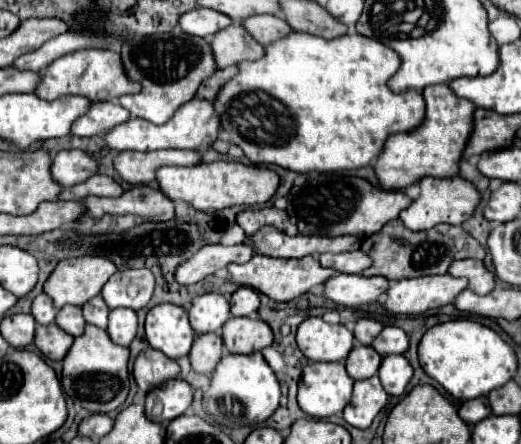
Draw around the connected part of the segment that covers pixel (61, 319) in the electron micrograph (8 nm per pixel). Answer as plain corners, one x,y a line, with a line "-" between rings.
74,305
62,307
56,315
56,325
62,327
72,337
80,337
86,327
86,321
82,317
82,307
74,307

